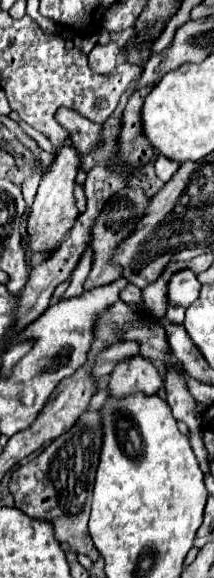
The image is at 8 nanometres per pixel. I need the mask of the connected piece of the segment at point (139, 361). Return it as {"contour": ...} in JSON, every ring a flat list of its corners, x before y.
{"contour":[[138,354,114,368,108,388,114,398,124,398,136,392,154,396,164,388,164,380,160,378,152,362]]}

